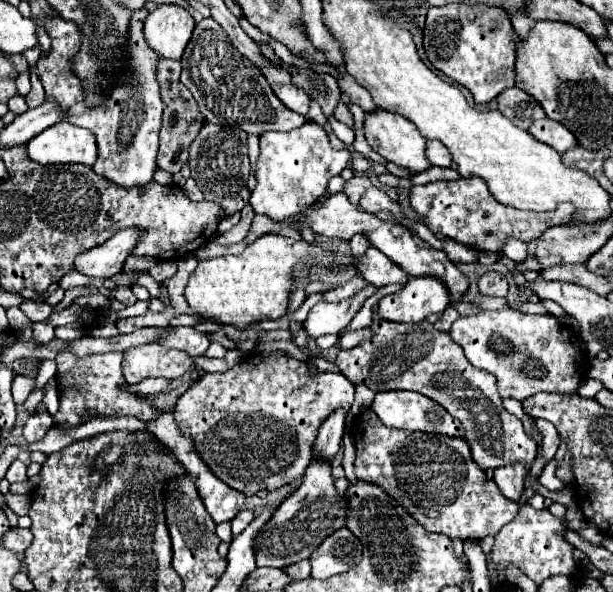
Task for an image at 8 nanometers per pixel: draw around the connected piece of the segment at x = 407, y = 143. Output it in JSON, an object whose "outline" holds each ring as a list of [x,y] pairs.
{"outline":[[[378,109],[374,113],[366,113],[366,119],[364,119],[364,133],[366,133],[366,139],[370,143],[370,147],[380,153],[386,161],[390,163],[396,163],[404,169],[408,169],[410,173],[422,173],[426,169],[430,169],[432,165],[428,163],[428,157],[426,157],[426,139],[416,131],[416,127],[404,119],[402,115],[398,113],[390,113],[390,111],[384,111],[384,109]]]}

